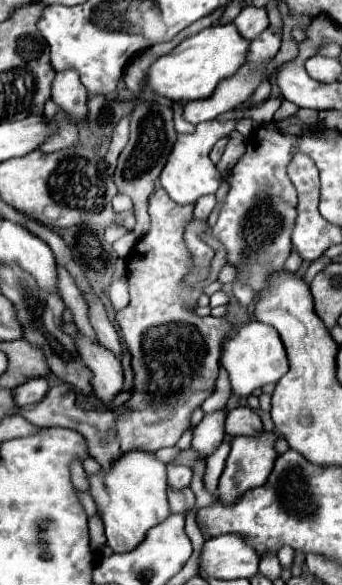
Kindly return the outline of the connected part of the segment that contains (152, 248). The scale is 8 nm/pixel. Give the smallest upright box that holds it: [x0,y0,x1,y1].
[17,189,233,467]

